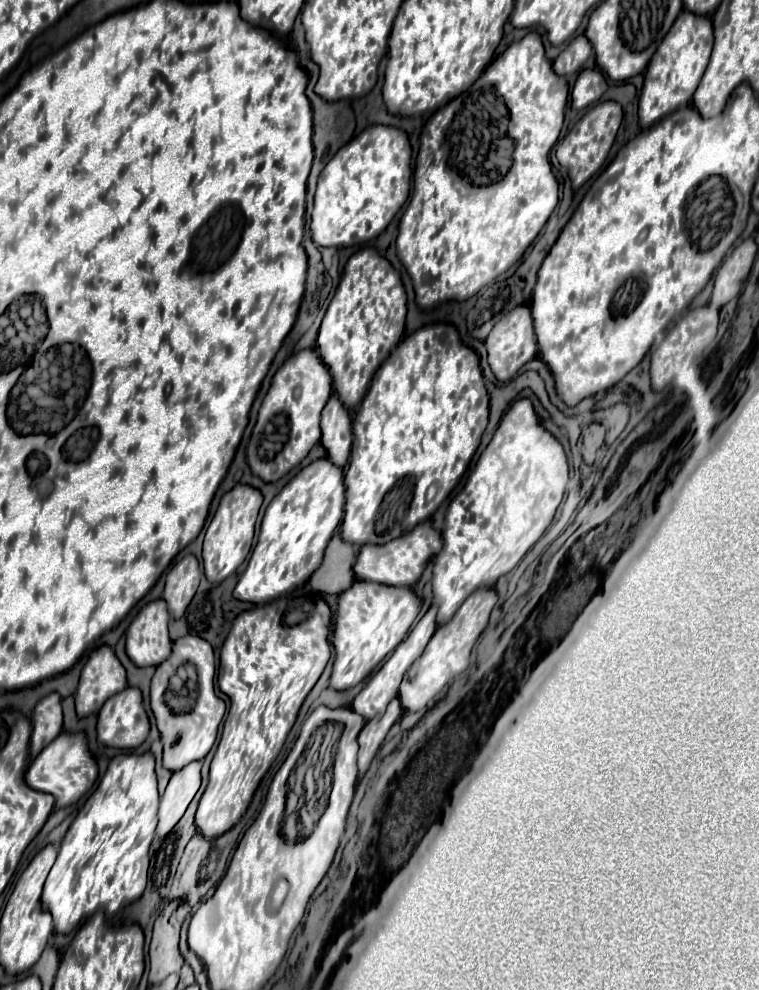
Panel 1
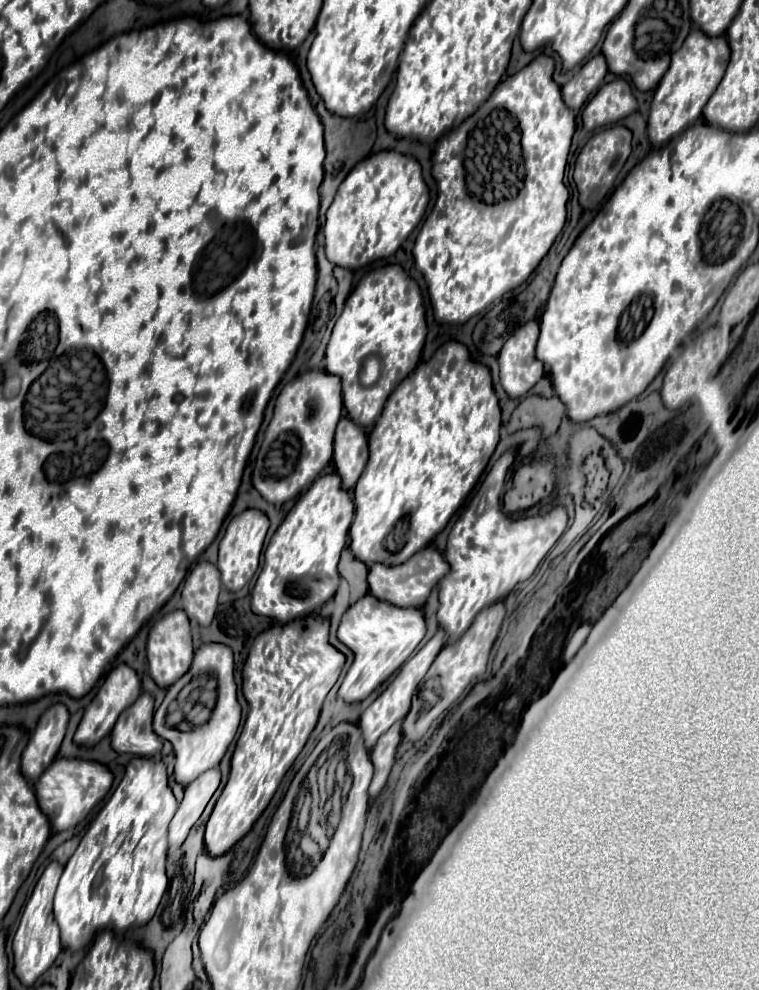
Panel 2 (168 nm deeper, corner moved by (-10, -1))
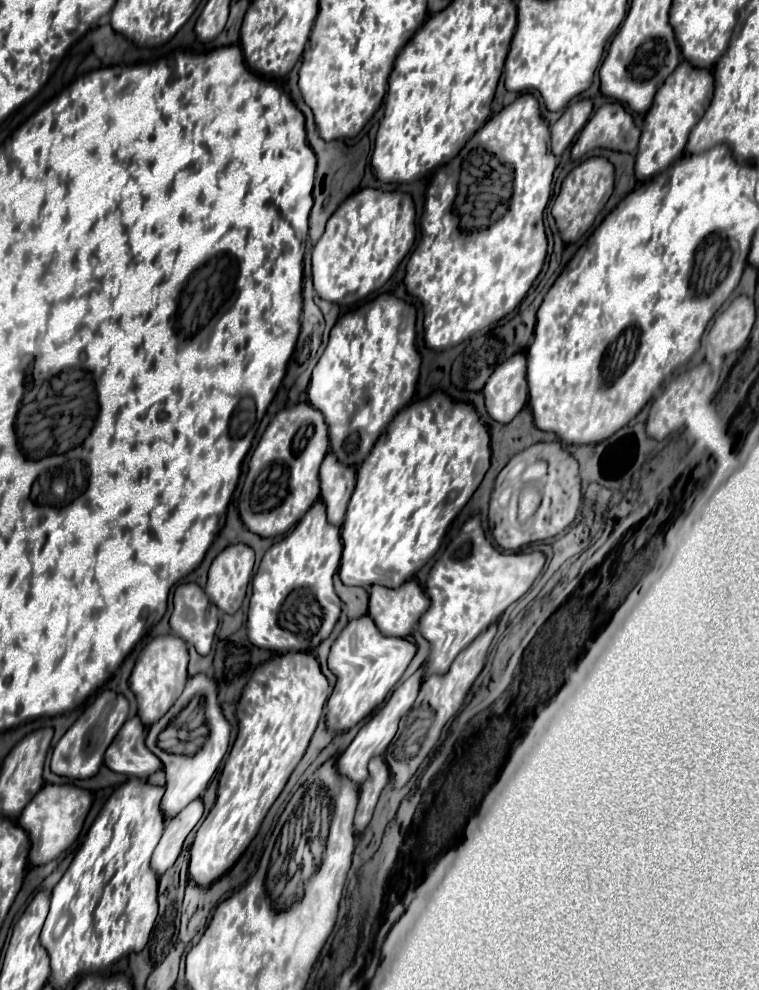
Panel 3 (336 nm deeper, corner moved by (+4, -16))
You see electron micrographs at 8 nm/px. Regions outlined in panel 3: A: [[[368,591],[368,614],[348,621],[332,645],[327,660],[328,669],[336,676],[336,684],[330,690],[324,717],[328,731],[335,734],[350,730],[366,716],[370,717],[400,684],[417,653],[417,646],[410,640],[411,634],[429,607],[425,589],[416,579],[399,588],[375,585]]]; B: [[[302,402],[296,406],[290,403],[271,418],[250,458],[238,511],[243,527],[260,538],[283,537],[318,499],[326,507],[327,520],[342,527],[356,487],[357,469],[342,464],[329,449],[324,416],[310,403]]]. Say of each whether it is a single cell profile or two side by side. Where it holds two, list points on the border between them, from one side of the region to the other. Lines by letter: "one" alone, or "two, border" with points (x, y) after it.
A: two, border (367, 614), (386, 635), (409, 638)
B: two, border (330, 450), (321, 461), (318, 471), (321, 498)

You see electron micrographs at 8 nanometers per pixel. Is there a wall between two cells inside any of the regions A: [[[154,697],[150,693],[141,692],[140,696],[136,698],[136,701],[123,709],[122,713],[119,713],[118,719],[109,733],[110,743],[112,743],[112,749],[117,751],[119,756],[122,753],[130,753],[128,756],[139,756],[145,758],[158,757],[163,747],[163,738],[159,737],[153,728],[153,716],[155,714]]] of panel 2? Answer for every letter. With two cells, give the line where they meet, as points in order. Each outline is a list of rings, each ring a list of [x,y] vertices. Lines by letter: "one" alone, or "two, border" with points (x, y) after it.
A: one

